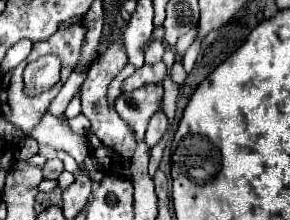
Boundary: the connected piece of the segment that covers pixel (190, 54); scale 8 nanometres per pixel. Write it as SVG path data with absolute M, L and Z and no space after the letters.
M197 37L191 43L191 47L185 51L185 55L183 55L183 67L185 67L185 71L189 73L191 71L191 67L193 67L193 63L195 63L195 59L197 59L197 53L199 53L201 47L201 40Z

